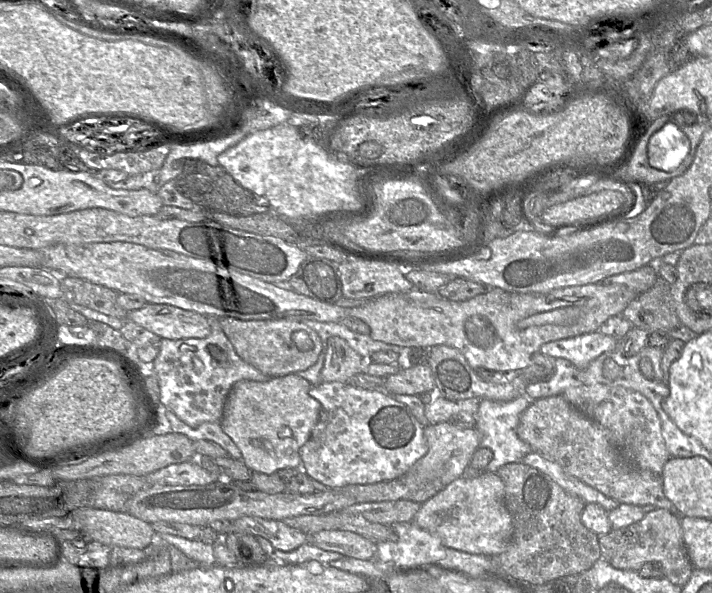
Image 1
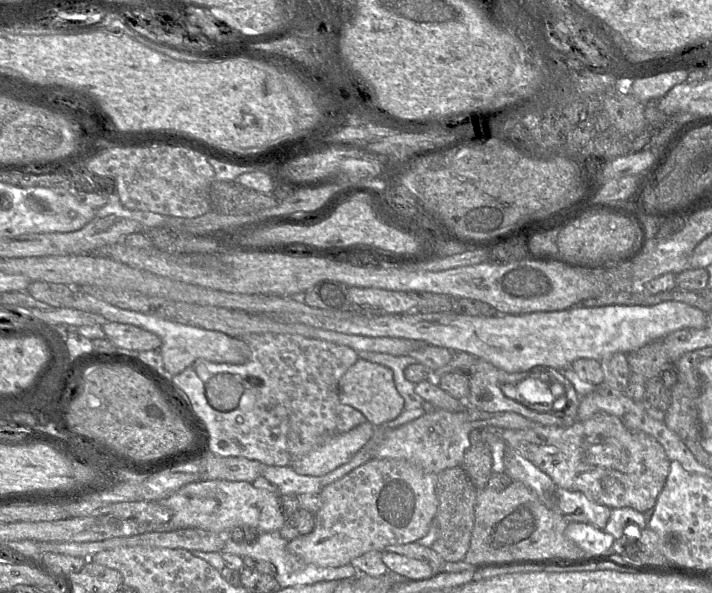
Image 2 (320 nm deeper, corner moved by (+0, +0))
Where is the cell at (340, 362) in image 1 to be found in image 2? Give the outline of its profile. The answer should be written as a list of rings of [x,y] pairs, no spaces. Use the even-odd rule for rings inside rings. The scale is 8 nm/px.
[[[358,359],[340,378],[338,395],[342,404],[360,411],[373,426],[392,421],[404,411],[404,400],[396,389],[393,372],[362,359]]]

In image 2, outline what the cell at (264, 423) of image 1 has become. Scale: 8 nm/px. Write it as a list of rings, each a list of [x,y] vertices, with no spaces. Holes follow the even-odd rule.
[[[366,421],[347,432],[331,435],[291,467],[300,475],[327,474],[348,462],[367,443],[372,434],[373,425]]]

